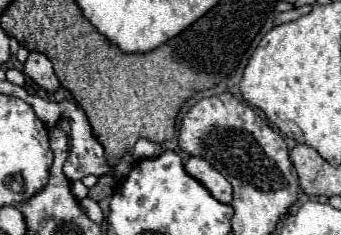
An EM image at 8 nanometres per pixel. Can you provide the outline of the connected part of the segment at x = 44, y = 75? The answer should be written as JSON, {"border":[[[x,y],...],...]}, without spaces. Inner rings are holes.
{"border":[[[30,53],[28,61],[24,63],[24,73],[48,93],[56,93],[60,89],[60,83],[52,71],[52,63],[42,53]]]}

